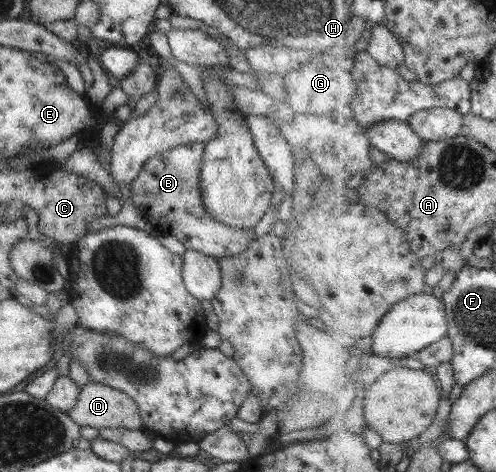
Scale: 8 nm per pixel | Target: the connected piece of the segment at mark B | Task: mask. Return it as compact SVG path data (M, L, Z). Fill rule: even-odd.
M187 142L162 153L153 155L143 163L133 181L129 182L129 197L132 205L145 218L154 219L156 235L171 235L186 249L219 258L241 253L256 238L253 229L231 228L213 220L201 202L199 192L199 168L202 165L203 142Z

